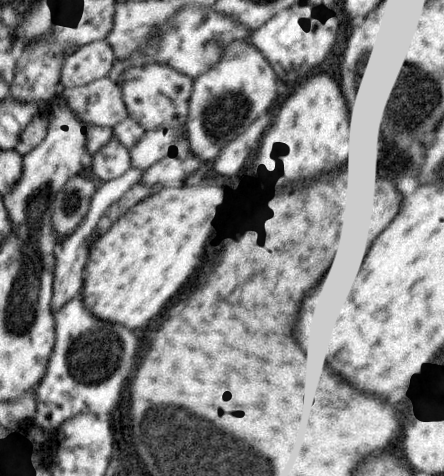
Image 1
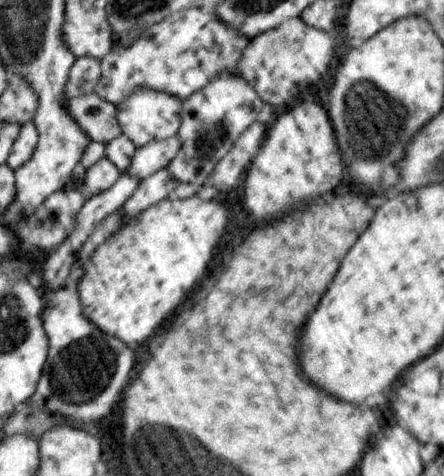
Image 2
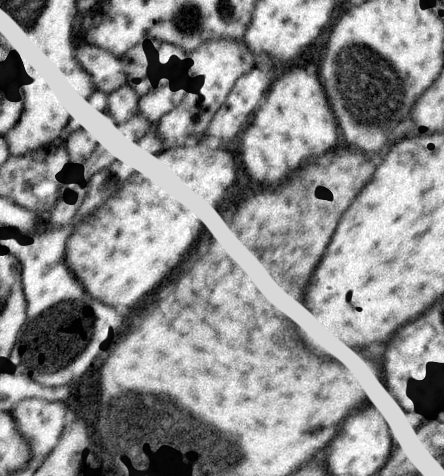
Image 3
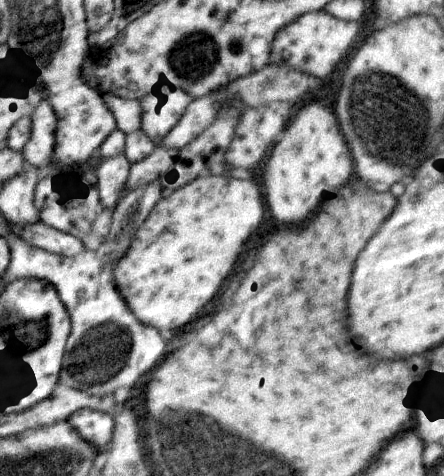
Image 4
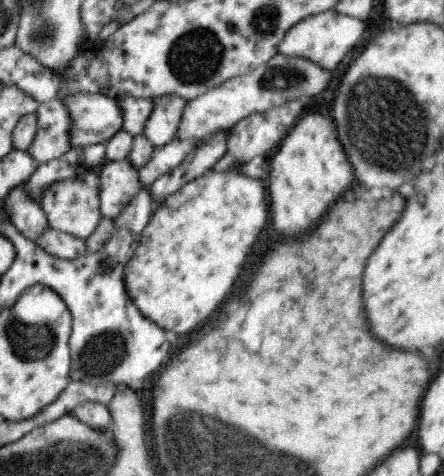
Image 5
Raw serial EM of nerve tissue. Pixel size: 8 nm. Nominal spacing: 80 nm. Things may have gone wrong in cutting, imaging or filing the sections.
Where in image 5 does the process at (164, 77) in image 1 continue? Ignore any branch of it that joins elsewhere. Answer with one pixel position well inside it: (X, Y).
(163, 125)

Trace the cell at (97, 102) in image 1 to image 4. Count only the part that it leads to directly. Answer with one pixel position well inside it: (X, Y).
(128, 114)

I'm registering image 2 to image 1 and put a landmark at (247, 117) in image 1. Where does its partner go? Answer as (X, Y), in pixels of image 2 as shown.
(232, 134)

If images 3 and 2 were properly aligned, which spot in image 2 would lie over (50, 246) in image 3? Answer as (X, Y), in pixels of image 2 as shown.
(72, 283)

